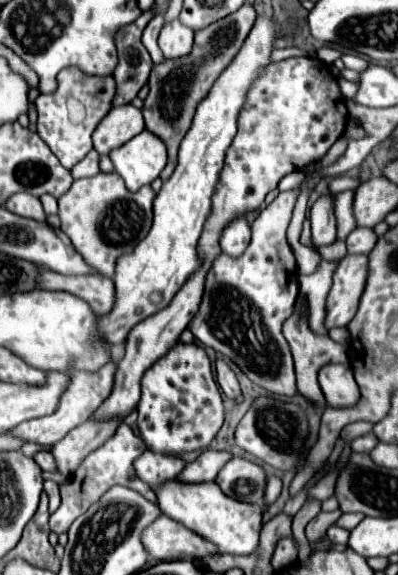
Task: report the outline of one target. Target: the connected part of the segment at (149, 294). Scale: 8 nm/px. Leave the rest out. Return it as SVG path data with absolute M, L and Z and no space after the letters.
M258 17L240 53L222 71L208 97L198 105L192 127L182 139L178 165L154 199L154 223L150 233L138 243L138 247L130 255L122 255L116 261L114 309L106 317L98 317L98 333L106 337L108 345L124 345L130 329L146 317L154 315L156 311L162 311L178 293L178 289L186 283L188 275L192 275L200 267L198 239L204 221L212 209L210 199L216 189L220 169L224 165L224 153L236 135L236 119L246 101L246 91L260 75L260 71L270 65L272 45L272 19Z

